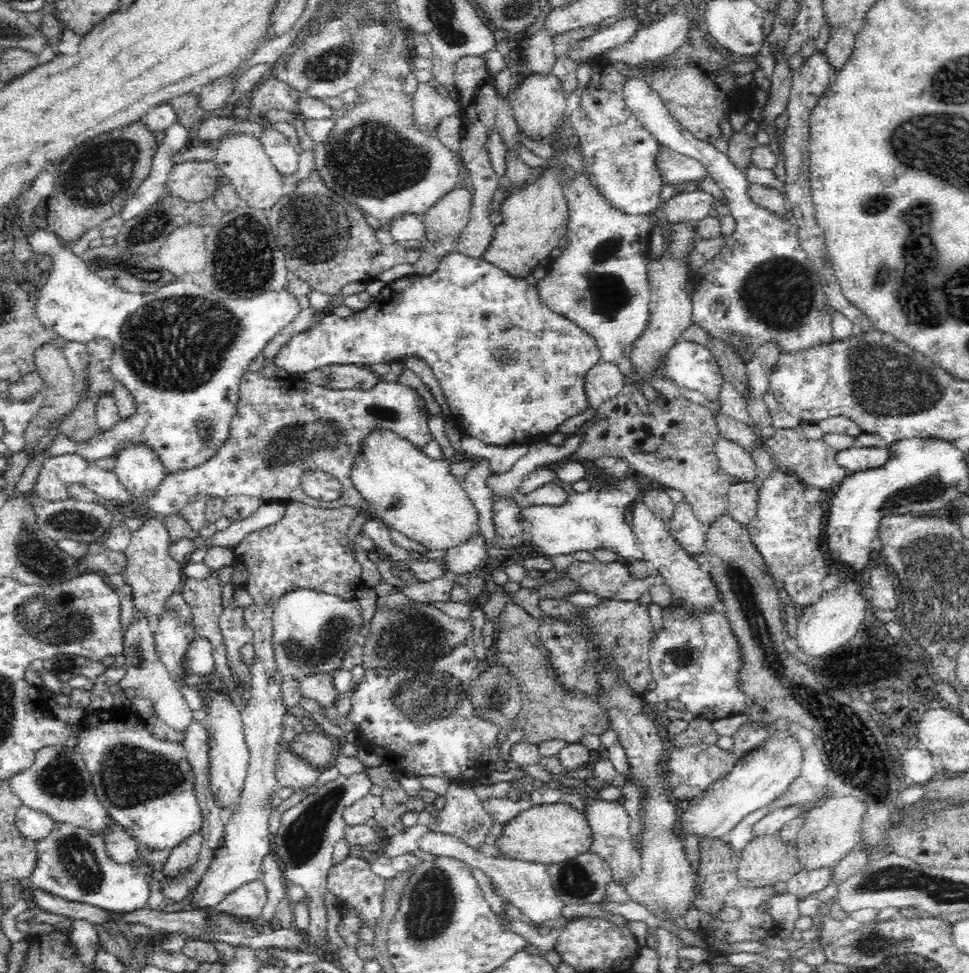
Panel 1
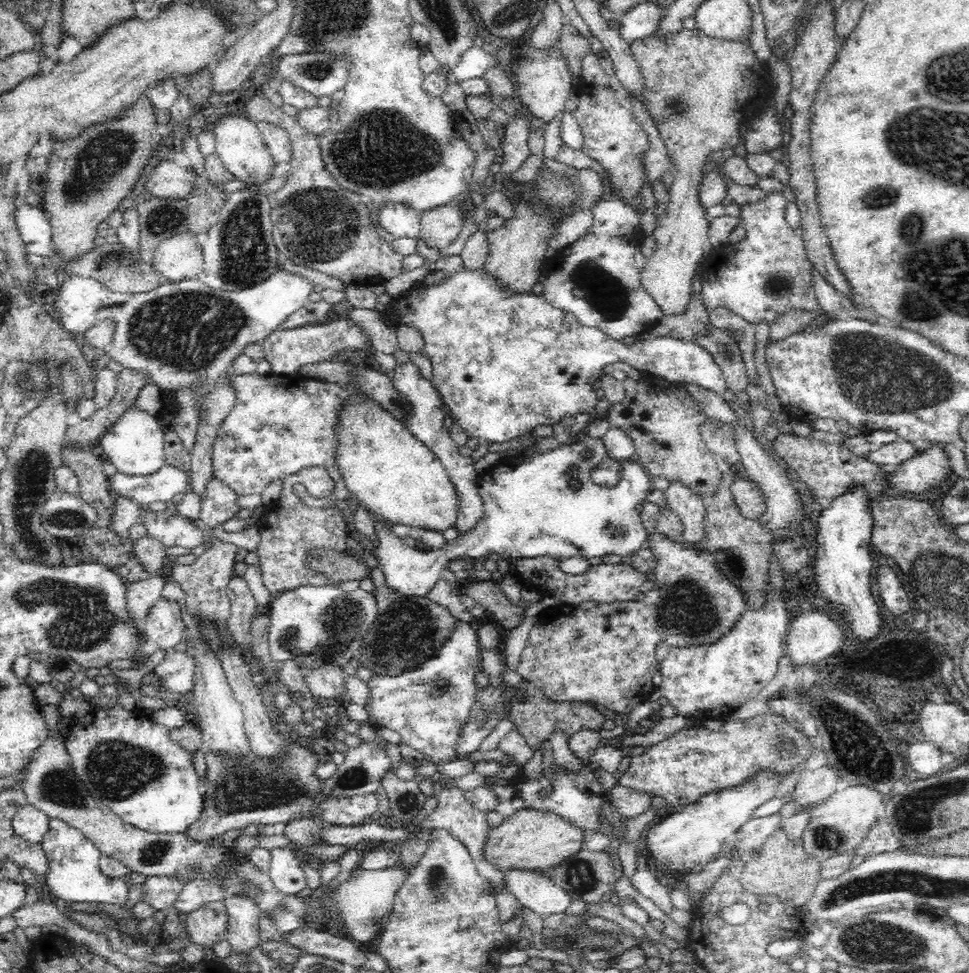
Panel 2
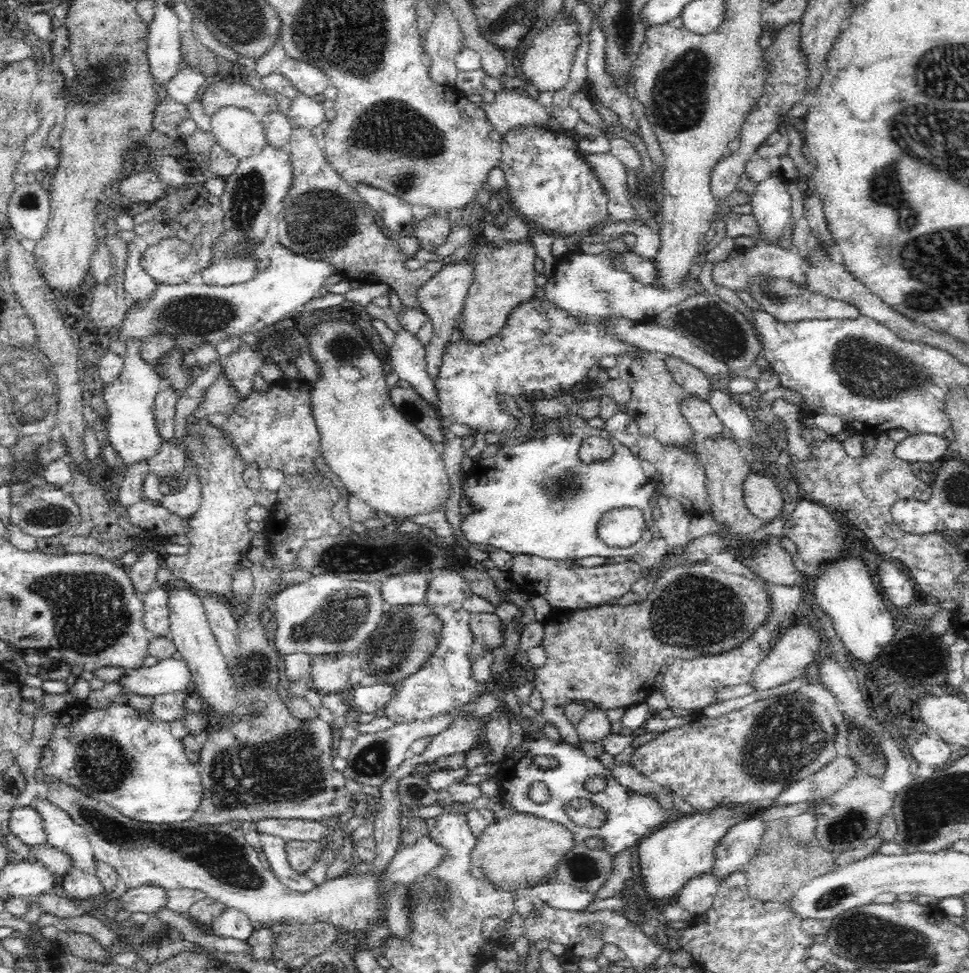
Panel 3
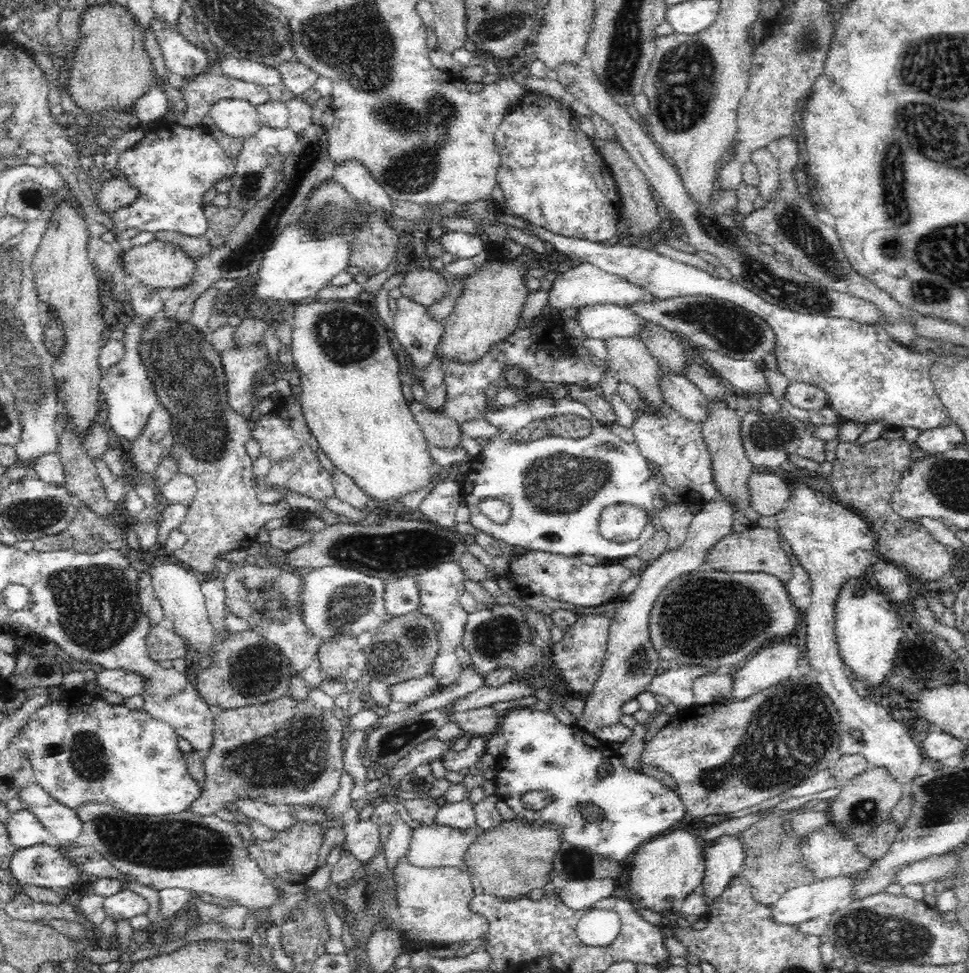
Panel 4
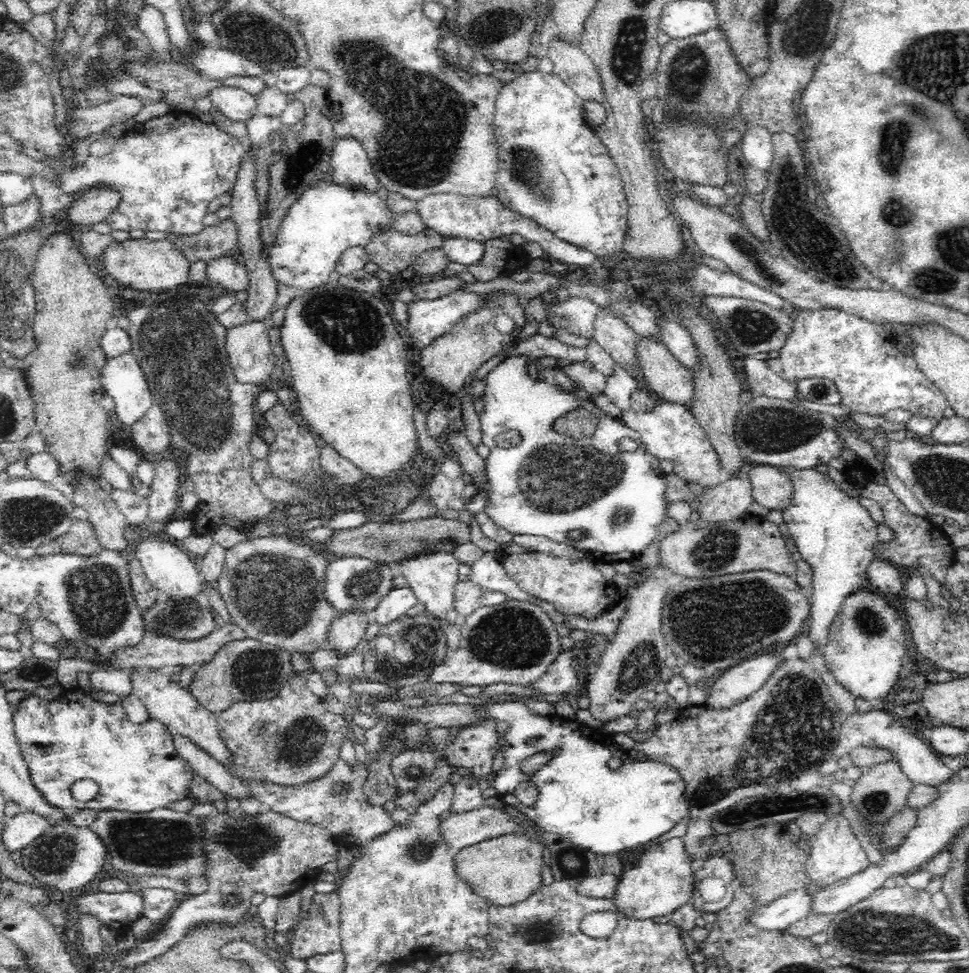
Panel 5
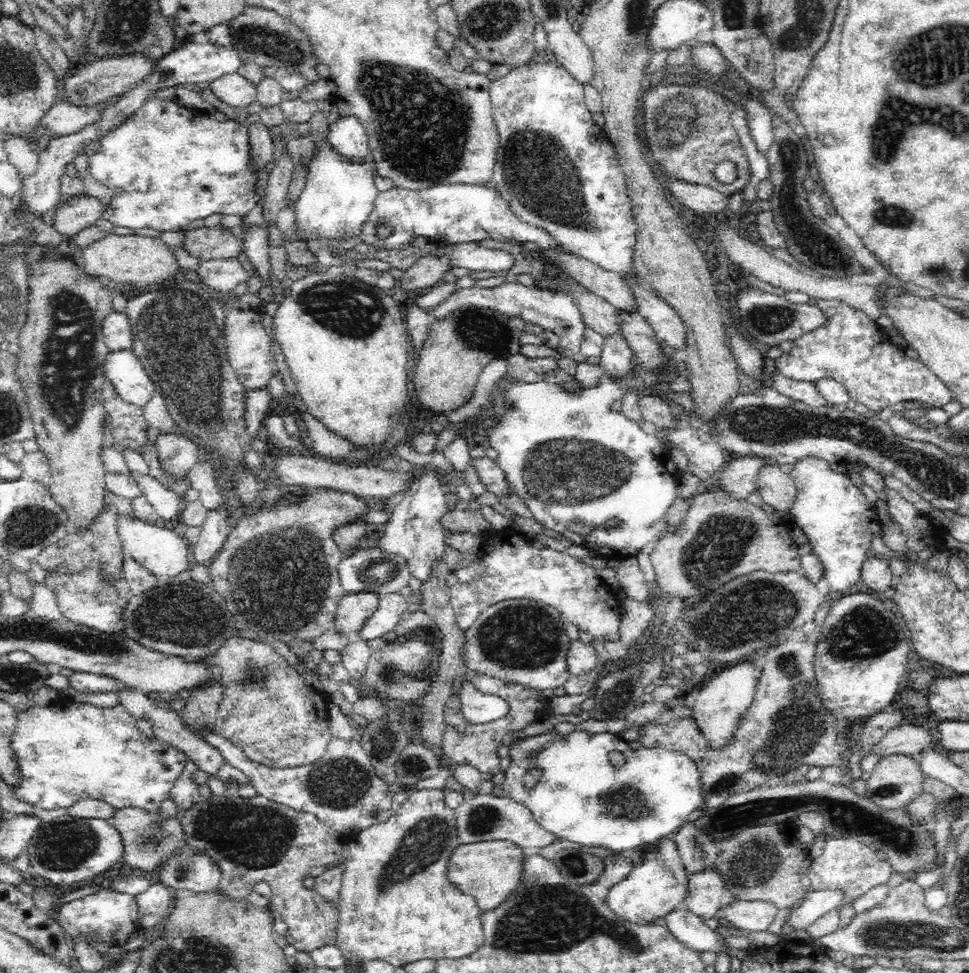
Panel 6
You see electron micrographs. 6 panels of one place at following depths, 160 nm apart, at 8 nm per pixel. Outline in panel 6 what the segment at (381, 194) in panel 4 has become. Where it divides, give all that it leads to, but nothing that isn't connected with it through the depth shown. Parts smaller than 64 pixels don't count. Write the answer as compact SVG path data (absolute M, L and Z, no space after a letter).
M340 116L336 122L330 124L326 140L349 159L350 157L363 157L370 153L368 138L358 117Z

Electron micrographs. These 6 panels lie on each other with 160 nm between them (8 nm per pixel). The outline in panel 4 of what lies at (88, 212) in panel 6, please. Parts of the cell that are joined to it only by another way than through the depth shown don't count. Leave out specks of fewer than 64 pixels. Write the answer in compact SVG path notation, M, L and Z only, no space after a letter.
M111 175L103 182L100 190L95 192L94 199L98 211L102 215L110 216L120 208L134 202L136 196L138 196L137 191L127 184L123 178Z

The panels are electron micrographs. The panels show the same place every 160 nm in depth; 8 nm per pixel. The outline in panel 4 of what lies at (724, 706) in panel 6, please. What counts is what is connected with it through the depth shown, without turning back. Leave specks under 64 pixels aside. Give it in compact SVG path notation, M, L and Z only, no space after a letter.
M789 641L757 649L752 656L732 672L732 692L728 699L744 701L796 672L798 659L804 657Z

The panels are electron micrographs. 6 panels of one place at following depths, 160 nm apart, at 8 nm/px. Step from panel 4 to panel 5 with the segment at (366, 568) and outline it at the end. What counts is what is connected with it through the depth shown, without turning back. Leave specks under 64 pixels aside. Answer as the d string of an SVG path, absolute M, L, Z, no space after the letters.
M437 515L424 520L402 522L402 524L369 520L358 528L335 530L334 537L328 543L323 544L323 550L330 555L331 559L363 556L375 560L375 562L395 563L396 565L397 562L400 562L400 558L404 558L406 554L416 554L422 550L453 552L456 546L460 546L460 543L470 541L470 532L472 532L470 524L466 524L462 520L450 520L450 518L442 518Z

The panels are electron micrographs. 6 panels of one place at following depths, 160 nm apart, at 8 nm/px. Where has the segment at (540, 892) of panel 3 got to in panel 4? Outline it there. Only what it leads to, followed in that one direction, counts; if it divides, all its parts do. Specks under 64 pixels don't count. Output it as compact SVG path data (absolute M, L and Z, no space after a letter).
M585 878L567 880L563 888L558 888L564 903L574 910L592 907L599 900L614 897L613 878Z

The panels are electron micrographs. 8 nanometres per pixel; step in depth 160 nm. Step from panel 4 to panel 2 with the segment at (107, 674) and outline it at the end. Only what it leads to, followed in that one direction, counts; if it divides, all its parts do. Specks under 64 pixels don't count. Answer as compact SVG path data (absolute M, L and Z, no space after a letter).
M171 651L153 671L164 690L182 695L193 688L194 666L192 658L185 652Z

